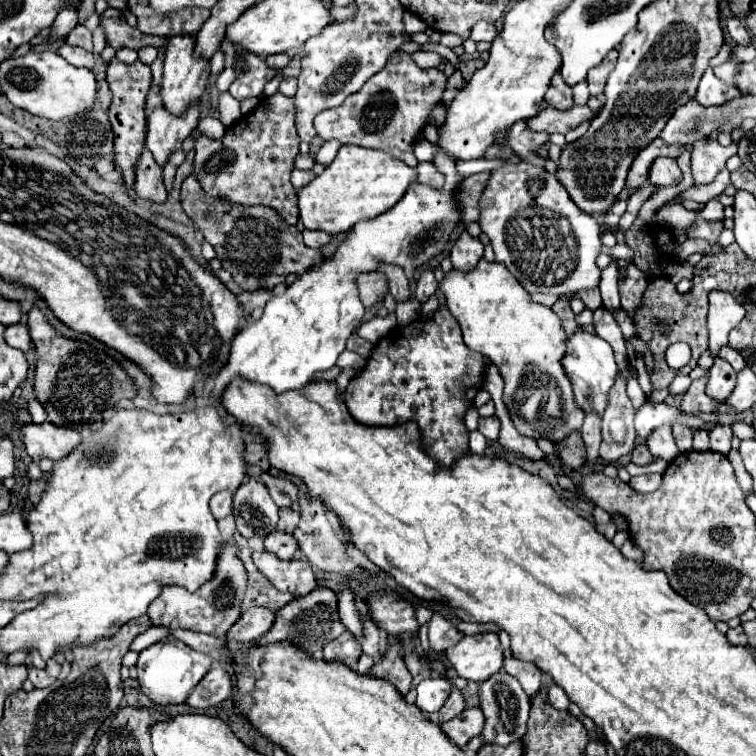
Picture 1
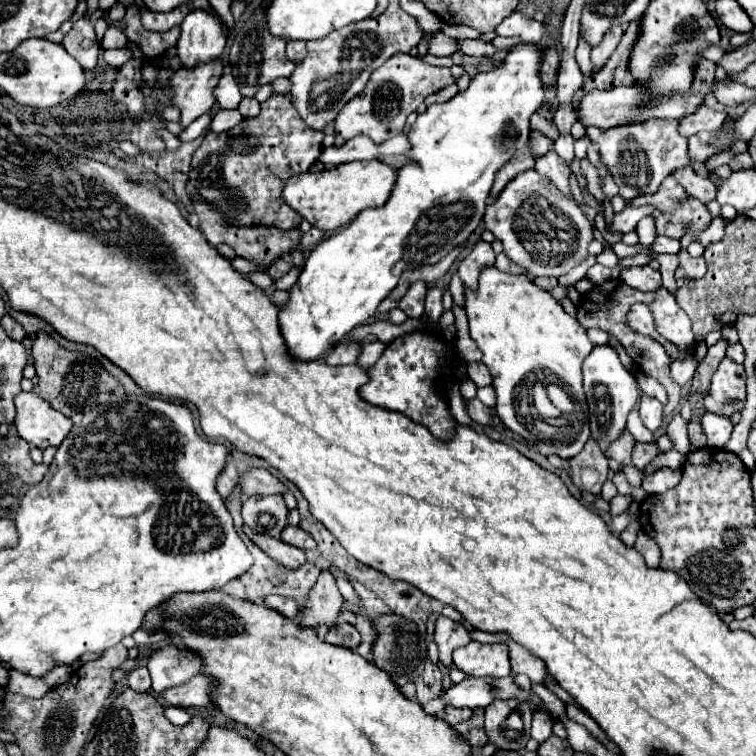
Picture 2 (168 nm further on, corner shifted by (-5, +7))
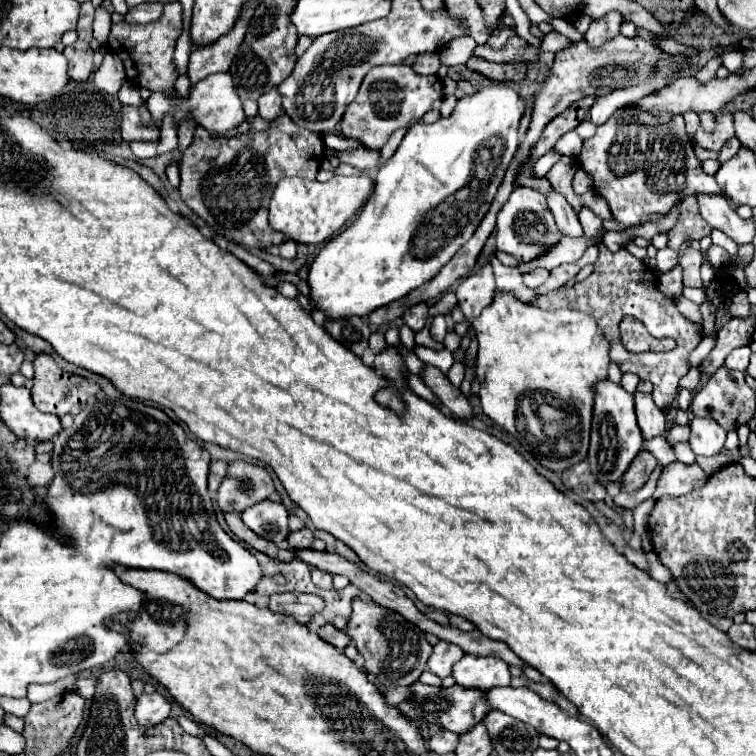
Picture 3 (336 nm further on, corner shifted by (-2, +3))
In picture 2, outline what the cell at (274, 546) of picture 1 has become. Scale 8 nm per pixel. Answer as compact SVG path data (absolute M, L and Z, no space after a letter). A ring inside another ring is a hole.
M285 526L281 540L297 546L301 550L313 550L315 548L315 540L307 532L303 532L303 528L299 528L299 526Z

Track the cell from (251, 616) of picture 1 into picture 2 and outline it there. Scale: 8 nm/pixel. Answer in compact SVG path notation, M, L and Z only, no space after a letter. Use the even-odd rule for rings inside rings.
M267 596L263 604L273 608L273 610L277 610L279 614L283 614L289 620L293 620L297 616L297 612L299 612L299 606L295 604L295 600L285 598L285 596Z

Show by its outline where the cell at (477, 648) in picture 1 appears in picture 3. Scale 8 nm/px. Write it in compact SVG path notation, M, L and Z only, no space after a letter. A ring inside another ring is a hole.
M464 654L452 668L458 686L490 690L492 686L510 686L508 664L496 656Z

